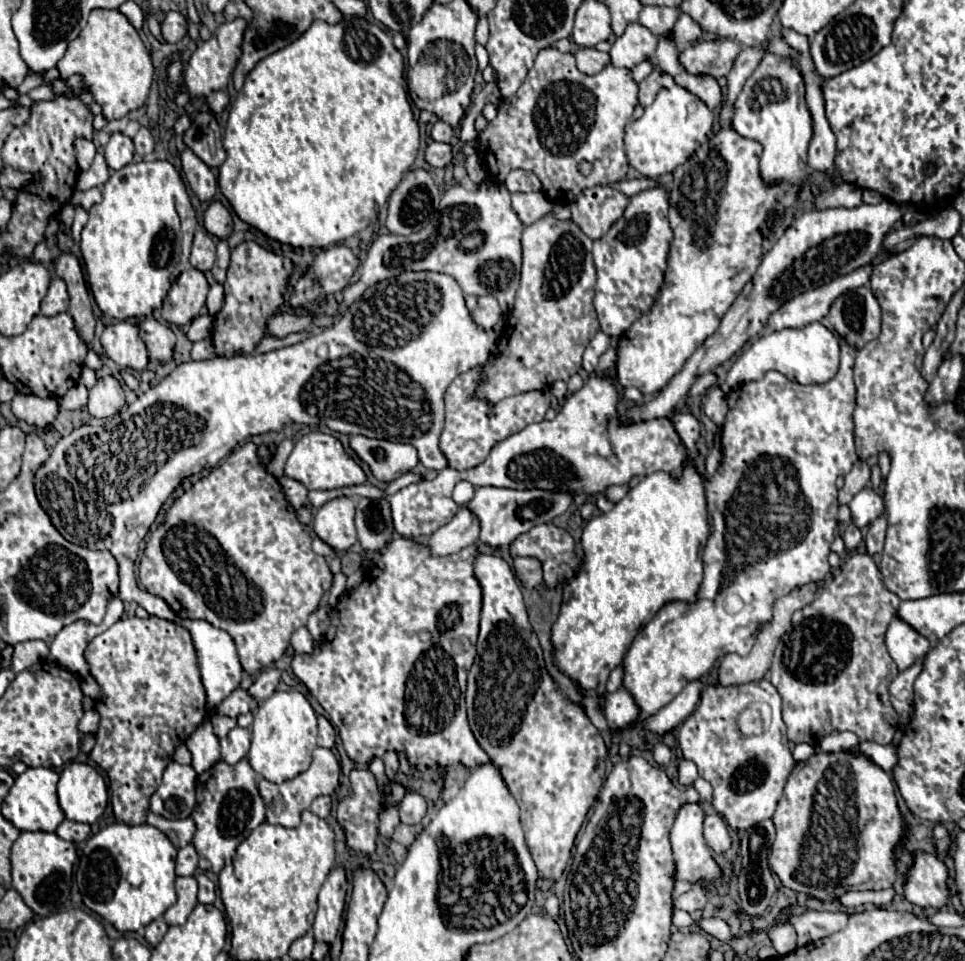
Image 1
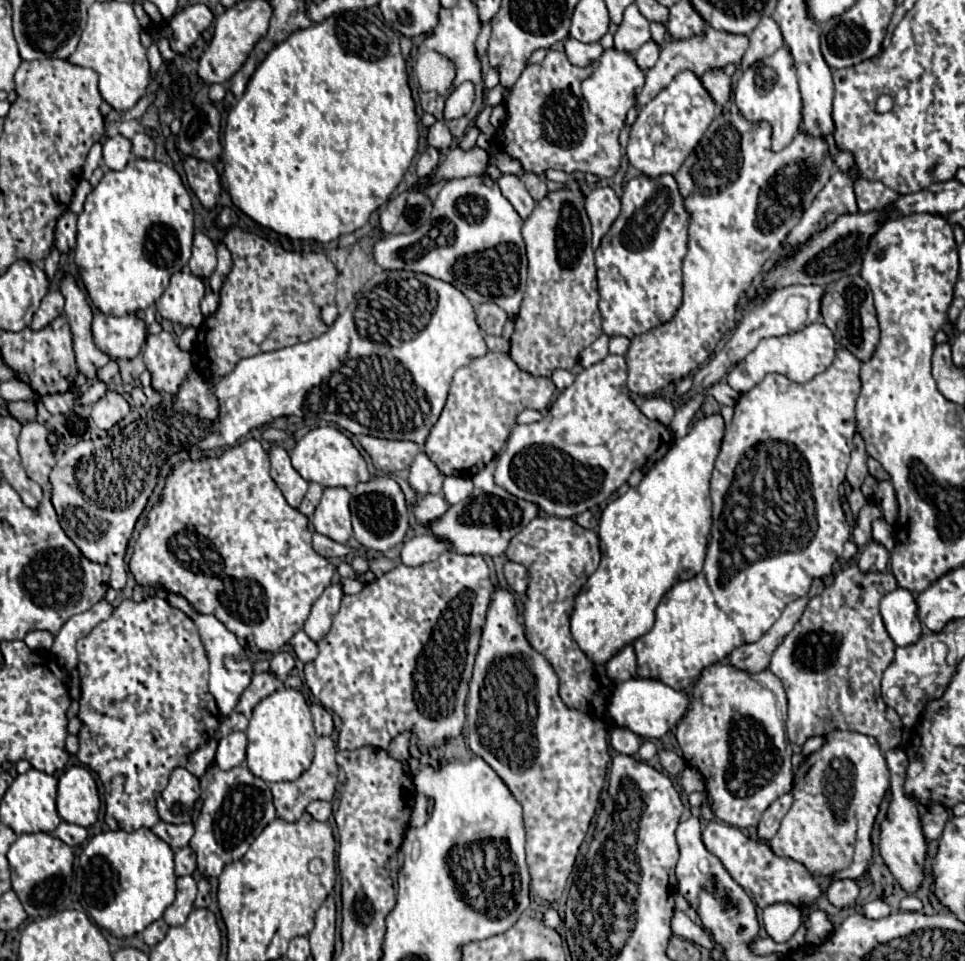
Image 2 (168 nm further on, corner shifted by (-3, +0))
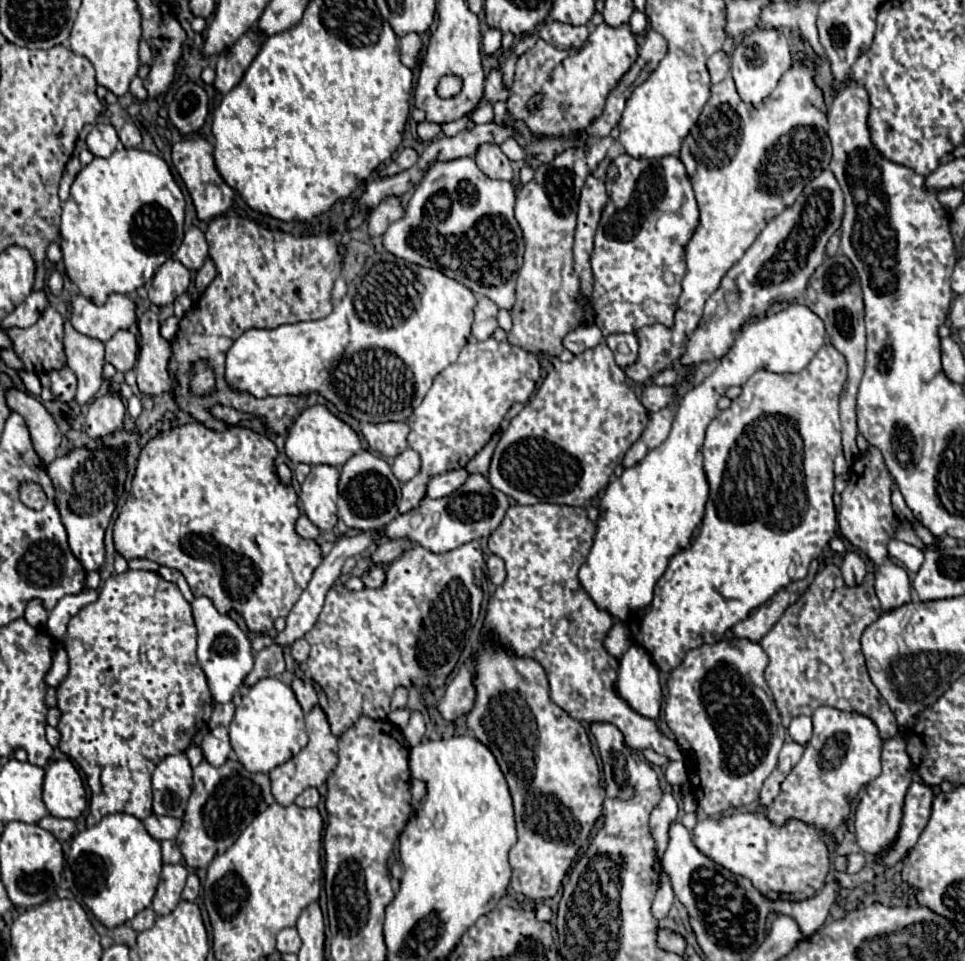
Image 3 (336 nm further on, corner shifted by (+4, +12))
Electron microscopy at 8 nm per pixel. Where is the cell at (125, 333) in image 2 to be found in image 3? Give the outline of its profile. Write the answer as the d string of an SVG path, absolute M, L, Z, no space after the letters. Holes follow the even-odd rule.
M111 294L103 306L95 306L85 296L71 300L71 322L77 332L107 342L119 330L129 330L135 324L135 302L125 294Z

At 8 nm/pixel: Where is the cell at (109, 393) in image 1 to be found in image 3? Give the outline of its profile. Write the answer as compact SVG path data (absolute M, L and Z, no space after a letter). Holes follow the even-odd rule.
M113 394L99 396L89 404L85 430L91 438L111 434L123 424L123 414L125 414L125 406L119 396L113 396Z

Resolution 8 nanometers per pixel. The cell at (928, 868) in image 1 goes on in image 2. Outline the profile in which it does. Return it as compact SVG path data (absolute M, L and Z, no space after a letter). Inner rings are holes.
M894 748L890 752L886 752L886 762L888 762L888 770L890 770L890 806L886 812L886 818L880 824L880 836L878 836L878 850L880 856L884 860L884 864L888 866L888 870L894 874L894 878L900 882L900 886L906 892L912 892L920 886L924 870L922 864L926 860L926 838L924 834L920 834L920 814L918 814L918 806L916 800L904 792L904 780L906 780L906 768L908 768L908 756L902 748Z

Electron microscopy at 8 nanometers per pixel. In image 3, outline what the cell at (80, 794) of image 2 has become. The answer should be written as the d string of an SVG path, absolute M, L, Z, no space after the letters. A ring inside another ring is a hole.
M55 760L45 770L43 802L55 818L79 818L87 808L87 792L81 774L71 760Z

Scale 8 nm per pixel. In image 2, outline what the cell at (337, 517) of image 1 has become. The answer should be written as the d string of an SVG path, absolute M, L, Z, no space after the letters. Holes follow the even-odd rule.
M324 488L322 500L318 502L312 524L316 532L346 544L352 536L352 524L350 524L350 492L346 488Z

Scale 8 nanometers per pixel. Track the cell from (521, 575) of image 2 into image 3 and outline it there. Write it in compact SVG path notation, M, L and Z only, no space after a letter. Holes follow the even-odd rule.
M489 556L489 560L487 560L487 574L489 574L489 578L491 578L491 582L493 584L497 584L497 586L501 586L503 582L505 582L505 562L499 558L499 556Z

